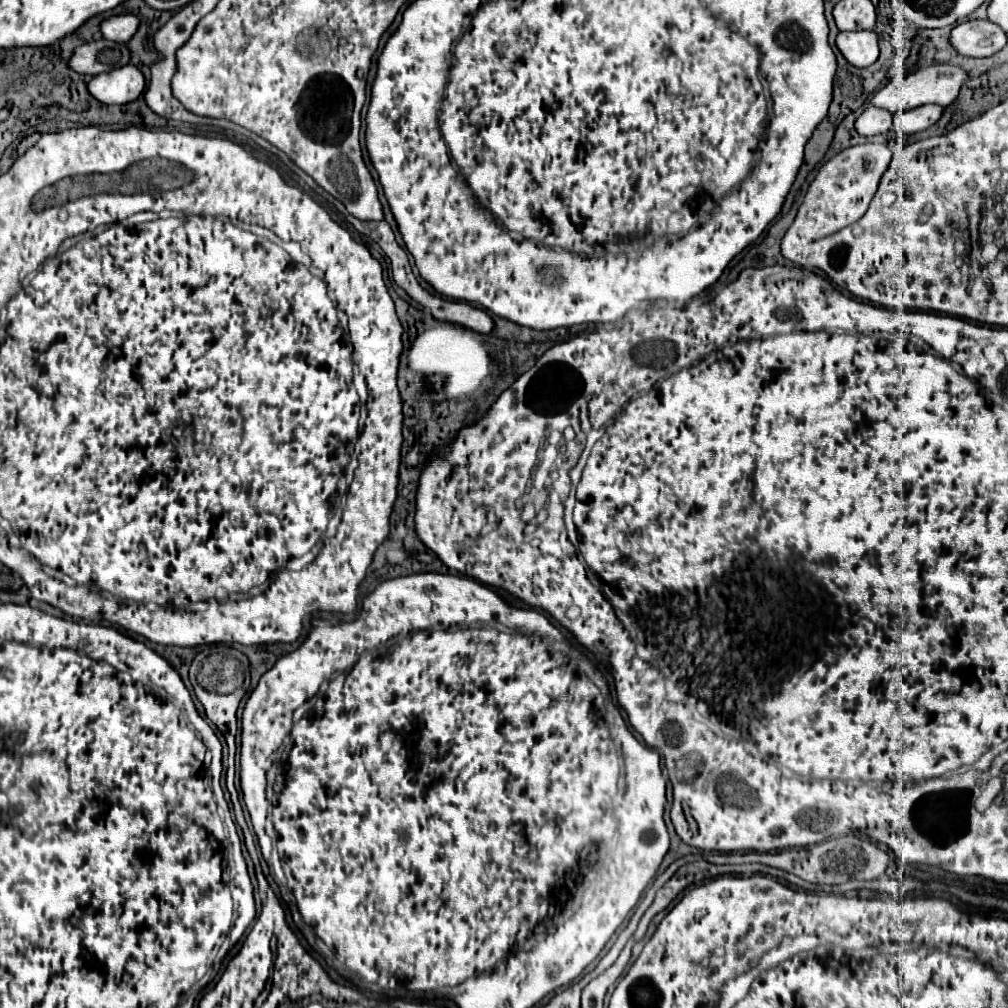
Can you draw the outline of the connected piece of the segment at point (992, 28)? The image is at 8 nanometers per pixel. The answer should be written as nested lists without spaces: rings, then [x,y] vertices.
[[[970,19],[952,29],[950,41],[960,55],[990,57],[1006,45],[1006,33],[990,21]]]

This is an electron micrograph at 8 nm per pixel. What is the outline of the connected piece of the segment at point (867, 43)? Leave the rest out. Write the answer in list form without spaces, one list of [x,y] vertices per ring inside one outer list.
[[[842,31],[836,45],[854,67],[868,67],[880,55],[880,39],[874,31]]]

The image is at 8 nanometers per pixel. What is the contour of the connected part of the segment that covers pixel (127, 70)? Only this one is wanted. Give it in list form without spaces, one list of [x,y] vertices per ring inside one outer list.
[[[124,65],[110,73],[100,73],[88,83],[90,93],[106,105],[124,105],[142,95],[146,79],[136,65]]]

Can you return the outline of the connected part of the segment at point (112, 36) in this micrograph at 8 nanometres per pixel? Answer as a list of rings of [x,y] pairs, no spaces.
[[[118,15],[118,17],[108,17],[100,27],[104,39],[128,43],[136,35],[140,27],[140,19],[136,15]]]

